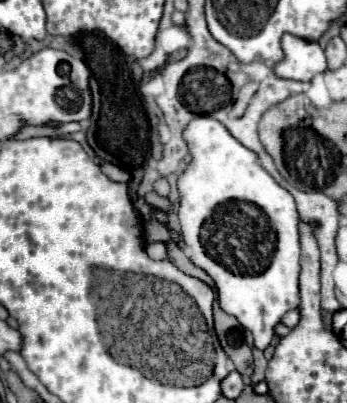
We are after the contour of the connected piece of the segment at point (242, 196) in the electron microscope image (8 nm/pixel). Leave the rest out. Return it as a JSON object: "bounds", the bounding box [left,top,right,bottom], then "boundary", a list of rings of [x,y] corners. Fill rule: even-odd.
{"bounds":[179,116,299,348],"boundary":[[[197,116],[185,128],[185,140],[193,156],[191,164],[179,176],[179,220],[181,236],[193,264],[203,268],[217,286],[219,306],[233,314],[255,336],[255,348],[267,348],[275,336],[273,328],[281,316],[299,306],[299,212],[295,198],[281,188],[259,164],[253,150],[237,142],[229,130],[211,116]]]}

